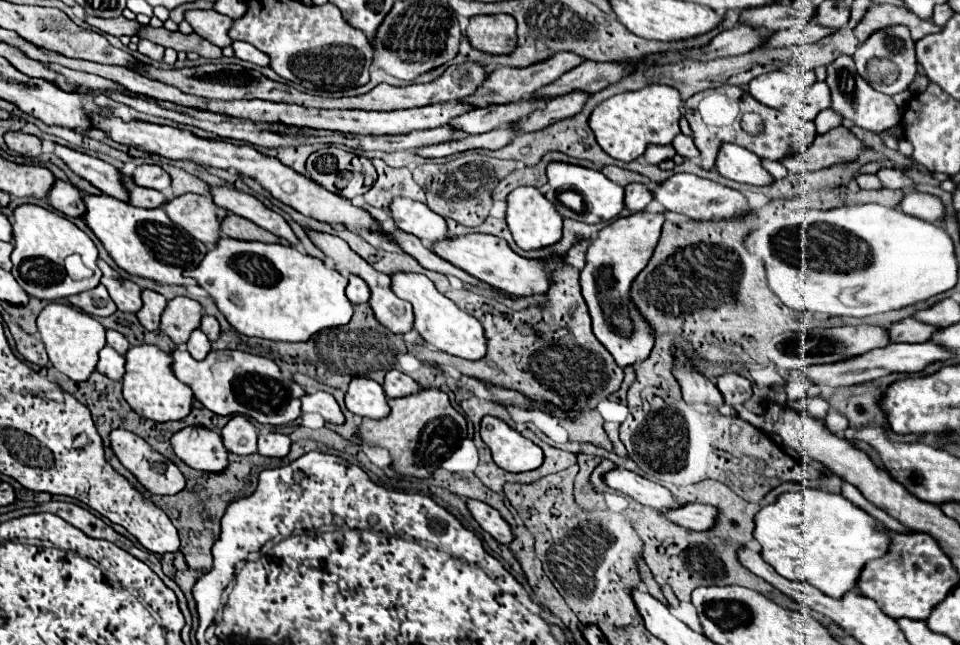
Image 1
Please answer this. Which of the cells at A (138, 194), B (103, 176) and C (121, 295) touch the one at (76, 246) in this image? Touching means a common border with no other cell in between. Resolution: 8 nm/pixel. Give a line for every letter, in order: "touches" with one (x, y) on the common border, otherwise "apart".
A: apart
B: apart
C: touches (99, 269)

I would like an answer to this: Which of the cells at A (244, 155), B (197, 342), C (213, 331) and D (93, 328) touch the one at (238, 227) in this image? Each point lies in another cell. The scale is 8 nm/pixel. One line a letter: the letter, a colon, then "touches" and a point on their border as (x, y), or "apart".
A: apart
B: apart
C: apart
D: apart

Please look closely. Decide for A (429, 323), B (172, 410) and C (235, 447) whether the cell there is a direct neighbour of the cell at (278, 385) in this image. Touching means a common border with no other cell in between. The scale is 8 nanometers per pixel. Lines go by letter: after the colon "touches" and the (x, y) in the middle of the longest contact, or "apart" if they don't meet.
A: apart
B: touches (180, 379)
C: touches (241, 415)

